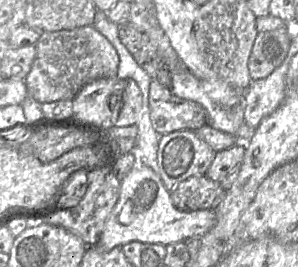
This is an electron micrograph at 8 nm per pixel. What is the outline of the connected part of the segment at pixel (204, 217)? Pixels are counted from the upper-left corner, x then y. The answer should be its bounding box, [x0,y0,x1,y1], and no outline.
[92,156,216,251]

